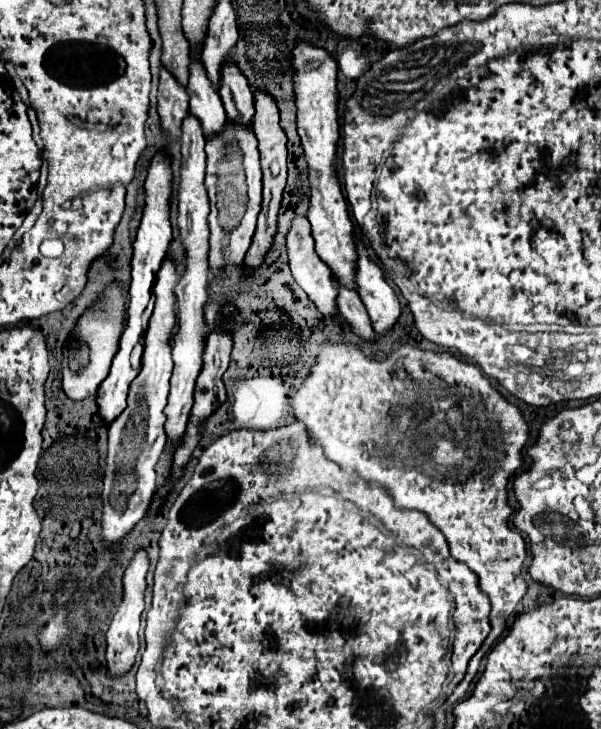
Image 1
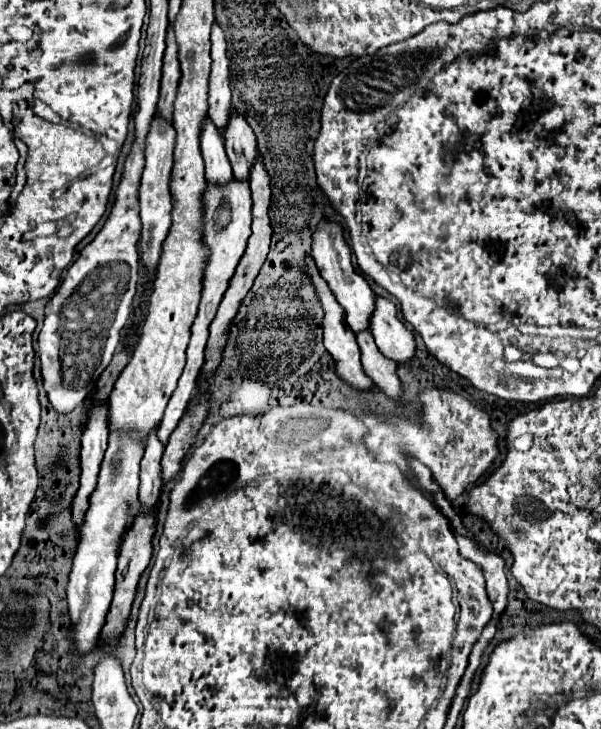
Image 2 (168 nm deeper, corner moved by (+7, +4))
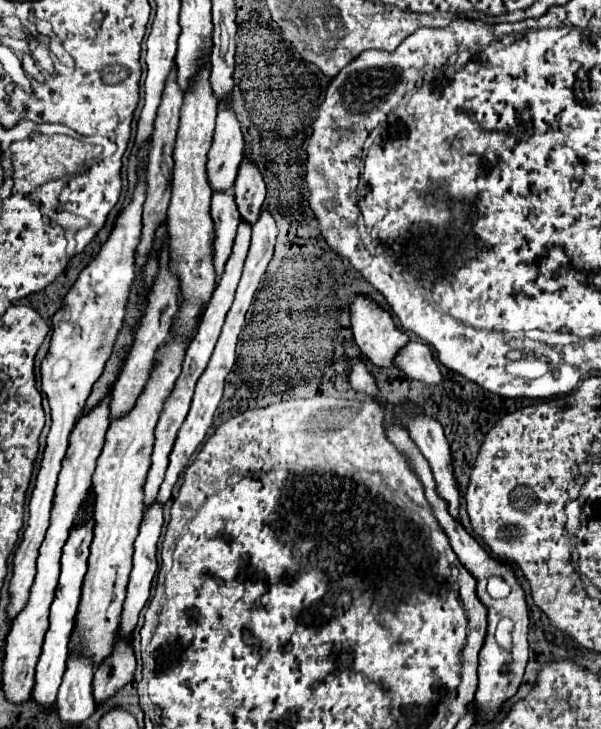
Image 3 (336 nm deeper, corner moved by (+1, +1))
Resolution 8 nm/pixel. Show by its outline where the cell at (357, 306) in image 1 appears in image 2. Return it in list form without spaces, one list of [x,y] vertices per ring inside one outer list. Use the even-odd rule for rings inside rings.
[[[369,329],[355,333],[357,345],[361,349],[361,363],[363,363],[363,371],[389,395],[395,397],[403,403],[401,399],[401,381],[395,375],[397,363],[393,363],[391,359],[387,359],[385,355],[381,355],[381,351],[375,345],[375,339],[371,335]]]

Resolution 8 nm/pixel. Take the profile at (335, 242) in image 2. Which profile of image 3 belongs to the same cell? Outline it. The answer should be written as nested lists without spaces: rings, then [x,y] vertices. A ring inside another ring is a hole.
[[[355,298],[351,304],[351,326],[355,344],[377,368],[395,368],[395,356],[409,336],[395,328],[389,312],[367,298]]]

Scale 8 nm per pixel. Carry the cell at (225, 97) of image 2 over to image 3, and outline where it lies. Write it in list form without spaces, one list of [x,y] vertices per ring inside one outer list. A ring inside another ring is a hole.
[[[221,106],[217,110],[217,126],[213,134],[213,144],[207,154],[207,180],[211,182],[211,192],[231,190],[243,160],[243,136],[233,110]]]

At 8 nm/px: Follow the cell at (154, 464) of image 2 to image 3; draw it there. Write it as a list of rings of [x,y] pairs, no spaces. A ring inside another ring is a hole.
[[[153,502],[147,510],[147,516],[143,518],[143,524],[139,528],[139,536],[135,540],[135,554],[133,554],[133,570],[131,570],[131,578],[127,584],[127,598],[123,604],[123,612],[121,612],[121,624],[119,624],[119,638],[123,640],[131,640],[133,630],[137,626],[137,616],[141,612],[141,608],[145,606],[147,598],[149,598],[149,590],[151,590],[151,582],[153,576],[157,572],[157,560],[155,560],[155,550],[157,550],[157,540],[161,534],[161,526],[163,526],[163,506]]]

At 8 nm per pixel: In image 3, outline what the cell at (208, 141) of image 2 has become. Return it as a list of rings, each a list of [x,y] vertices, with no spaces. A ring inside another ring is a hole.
[[[215,192],[211,200],[211,218],[215,222],[215,284],[219,282],[225,262],[231,254],[235,240],[235,230],[241,222],[241,216],[235,206],[235,198],[229,192]]]

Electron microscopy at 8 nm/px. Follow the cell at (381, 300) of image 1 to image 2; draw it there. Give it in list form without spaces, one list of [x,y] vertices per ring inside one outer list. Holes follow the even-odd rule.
[[[375,295],[375,311],[369,317],[371,333],[379,351],[395,363],[407,363],[415,353],[415,339],[397,319],[397,309],[391,299]]]

